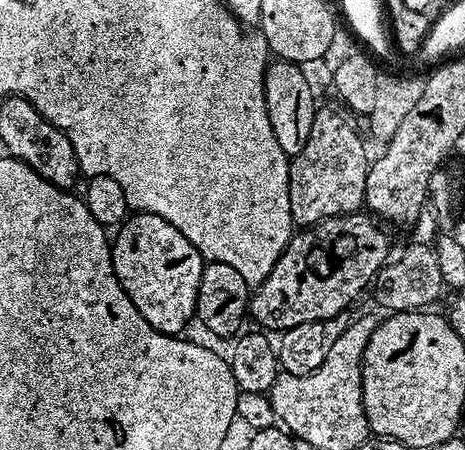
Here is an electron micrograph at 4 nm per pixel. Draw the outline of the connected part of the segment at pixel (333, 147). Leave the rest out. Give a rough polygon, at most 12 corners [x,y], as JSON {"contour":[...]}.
{"contour":[[320,106],[290,160],[291,221],[356,214],[369,166],[358,129]]}

